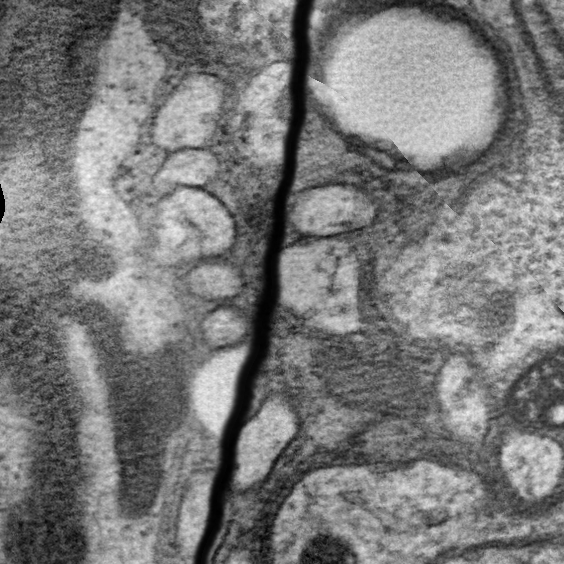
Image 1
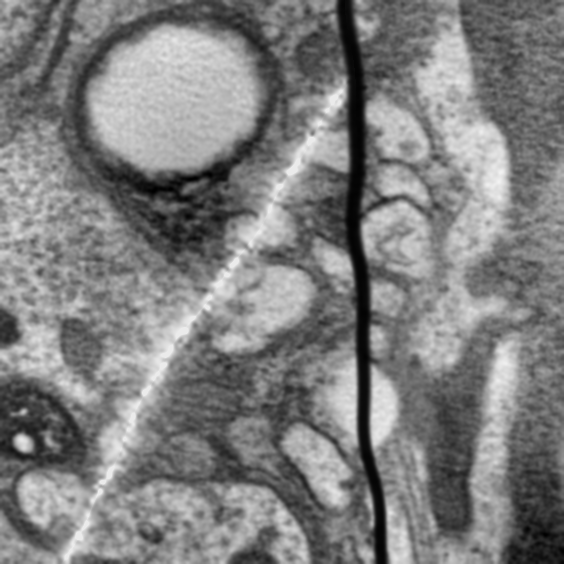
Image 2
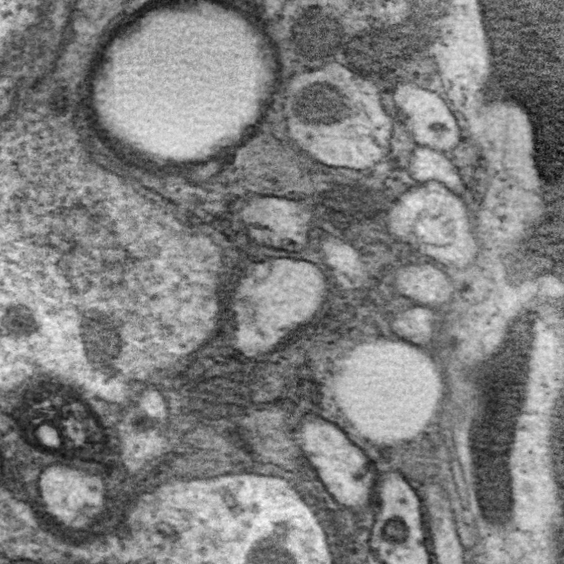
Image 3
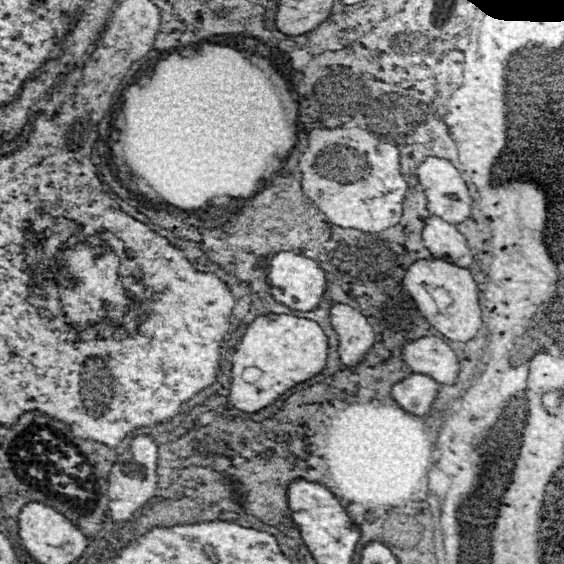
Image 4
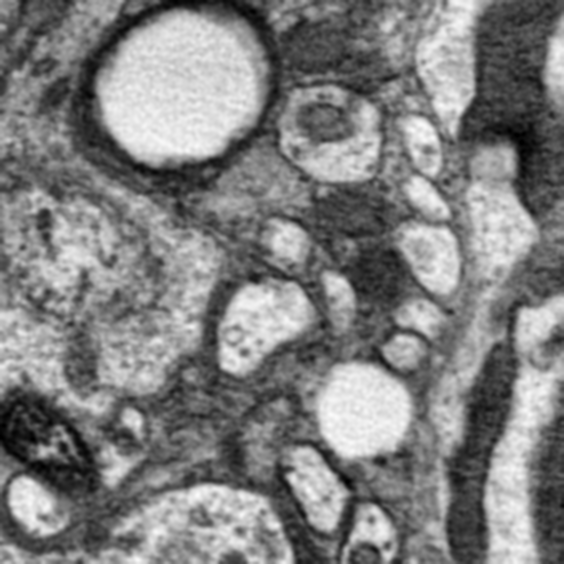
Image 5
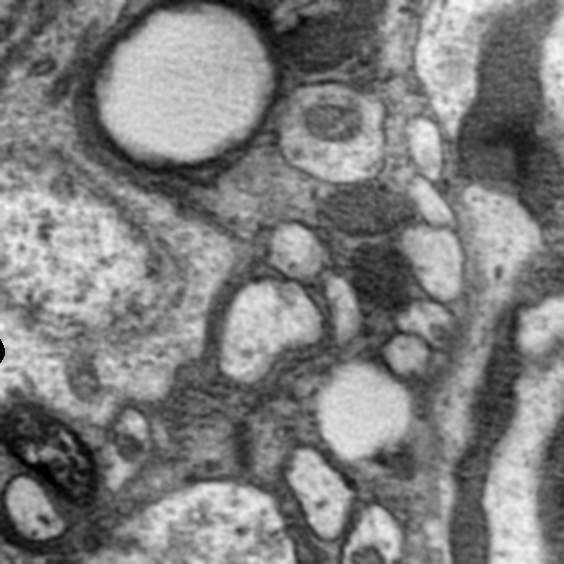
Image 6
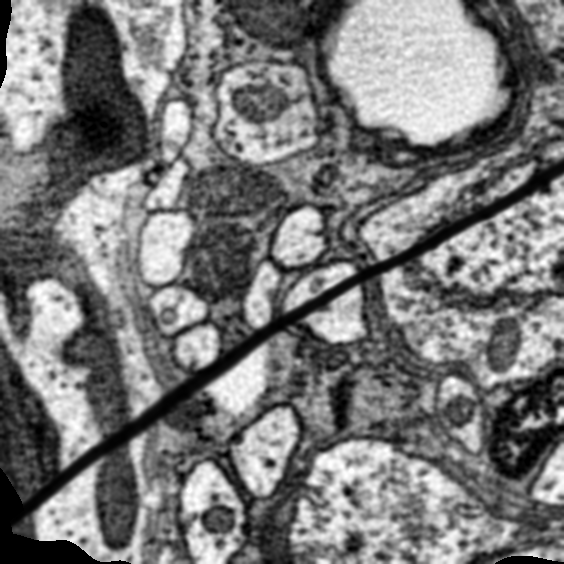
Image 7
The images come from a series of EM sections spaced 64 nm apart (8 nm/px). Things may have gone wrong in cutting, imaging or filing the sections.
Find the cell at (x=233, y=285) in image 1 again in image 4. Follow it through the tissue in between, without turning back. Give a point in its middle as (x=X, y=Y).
(x=429, y=356)

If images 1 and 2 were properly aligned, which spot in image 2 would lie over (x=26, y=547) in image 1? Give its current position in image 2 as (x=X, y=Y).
(x=561, y=558)

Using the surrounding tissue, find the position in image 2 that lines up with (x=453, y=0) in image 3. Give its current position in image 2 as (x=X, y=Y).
(x=434, y=19)

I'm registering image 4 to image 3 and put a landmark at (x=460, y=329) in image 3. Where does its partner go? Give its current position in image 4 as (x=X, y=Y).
(x=454, y=399)

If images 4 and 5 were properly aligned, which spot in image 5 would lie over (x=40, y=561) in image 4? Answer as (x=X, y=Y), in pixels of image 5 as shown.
(x=30, y=530)

